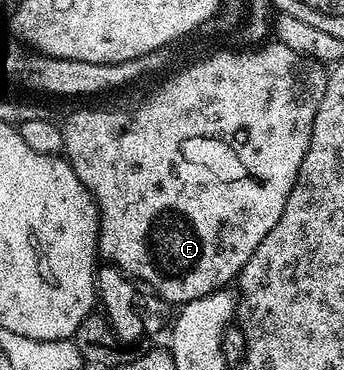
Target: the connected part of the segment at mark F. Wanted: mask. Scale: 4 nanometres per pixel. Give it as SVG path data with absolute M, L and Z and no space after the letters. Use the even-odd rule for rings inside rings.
M267 42L243 52L215 52L196 64L171 76L140 108L127 112L102 112L99 108L83 108L67 121L62 121L63 146L66 159L79 181L91 192L99 208L99 250L116 268L128 277L140 276L152 293L167 301L171 306L182 306L193 299L209 295L215 289L226 289L238 277L239 271L249 262L253 250L261 246L261 238L277 226L281 210L295 185L305 150L313 130L313 118L321 102L321 94L327 85L324 69L314 60L304 59L289 46L278 42Z

